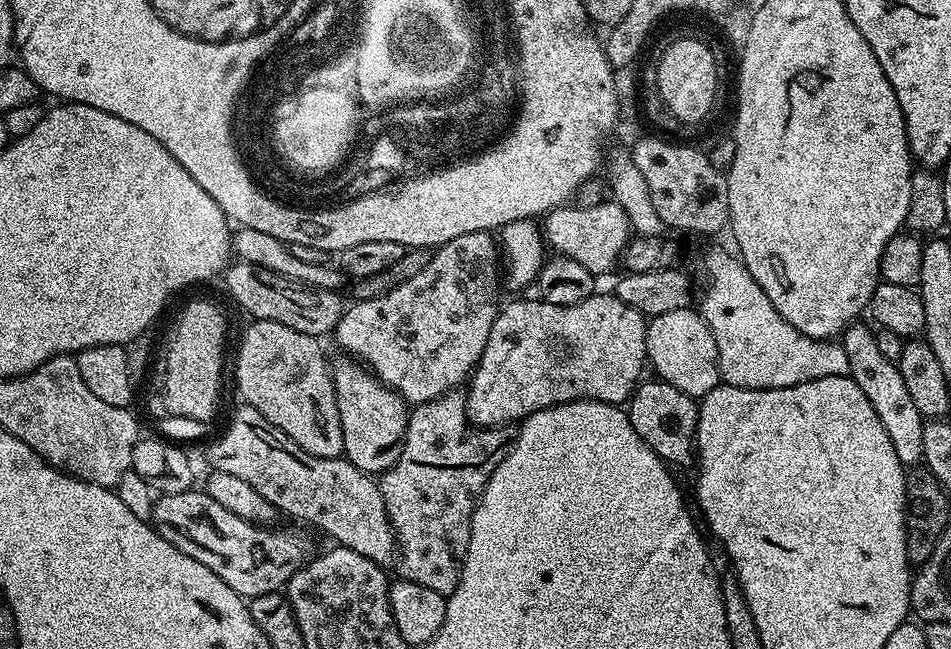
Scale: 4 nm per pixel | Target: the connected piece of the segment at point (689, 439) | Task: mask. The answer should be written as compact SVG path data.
M659 378L645 379L637 383L626 404L628 421L634 426L634 434L654 450L669 465L692 464L696 442L696 423L700 417L697 397L682 394L678 386L670 386Z

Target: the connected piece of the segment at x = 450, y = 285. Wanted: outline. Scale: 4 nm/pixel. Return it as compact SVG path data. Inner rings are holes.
M491 231L471 232L447 240L432 252L430 262L426 262L410 282L402 282L402 286L390 290L390 294L349 303L349 308L347 305L341 311L340 321L334 329L339 351L363 361L386 387L400 393L400 397L412 406L459 389L480 361L482 350L486 350L490 326L494 326L494 318L501 307L501 268L498 240Z

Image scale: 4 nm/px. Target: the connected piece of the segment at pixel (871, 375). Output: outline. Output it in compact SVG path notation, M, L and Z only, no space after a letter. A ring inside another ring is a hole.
M853 322L844 329L842 343L848 359L848 375L852 377L862 394L870 398L870 406L874 406L874 414L882 418L882 426L886 426L886 434L890 434L898 458L906 466L916 466L924 459L922 454L922 430L926 423L918 406L914 406L906 382L902 382L902 374L897 361L886 358L882 350L878 350L876 332L868 329L864 322Z

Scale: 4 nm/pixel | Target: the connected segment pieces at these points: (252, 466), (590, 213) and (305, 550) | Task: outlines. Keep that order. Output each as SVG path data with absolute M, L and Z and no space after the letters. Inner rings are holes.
M240 406L240 409L232 416L232 421L224 428L224 433L213 442L208 448L208 460L212 463L211 467L218 472L226 474L234 474L238 478L242 478L242 482L250 482L250 486L254 486L254 490L258 490L258 494L262 494L262 498L266 498L266 502L270 502L276 507L277 513L293 516L296 520L305 520L308 524L313 524L316 528L321 528L328 536L333 536L335 543L341 548L349 548L358 554L362 554L366 558L370 558L375 564L388 566L393 563L394 557L397 555L396 535L392 532L392 523L388 521L386 514L386 506L382 502L382 494L380 493L380 485L369 473L358 470L353 466L347 458L318 458L314 454L310 454L306 450L302 450L302 446L298 446L298 442L294 442L282 430L278 430L270 422L266 422L266 418L262 418L262 414L258 414L258 410L247 406Z
M603 202L594 206L561 206L553 208L542 222L543 238L553 253L568 256L578 266L586 266L593 277L600 278L603 272L621 263L624 247L630 239L630 222L615 202Z
M203 490L161 495L153 503L152 517L159 525L158 531L161 536L174 546L178 546L182 554L190 554L190 558L202 562L202 566L210 566L210 570L214 570L214 574L218 574L218 578L222 578L222 582L230 586L230 590L245 598L281 591L287 585L288 579L299 568L303 568L313 555L311 542L298 529L261 526L251 520L238 518L238 514L226 510L226 506L221 506L219 502L214 502L214 498L210 498Z

